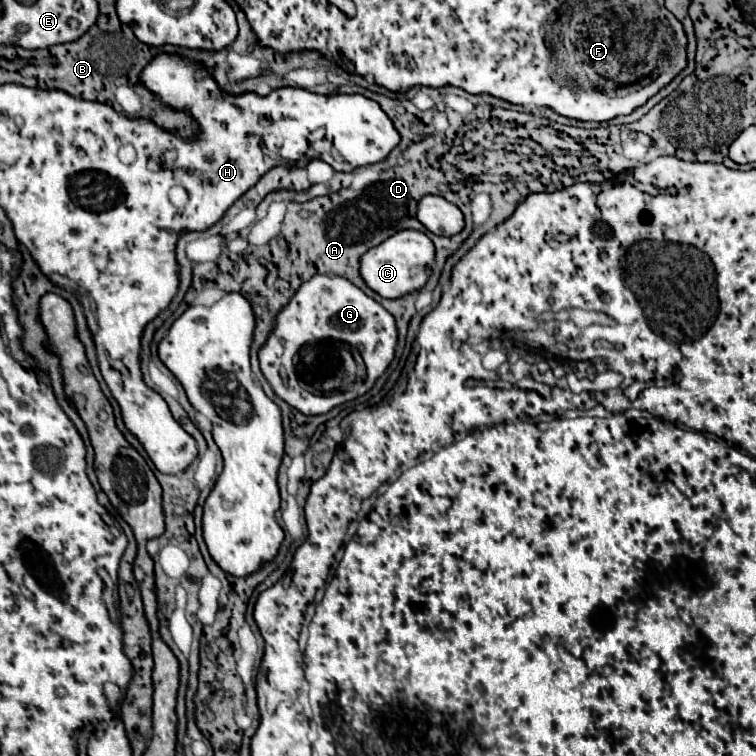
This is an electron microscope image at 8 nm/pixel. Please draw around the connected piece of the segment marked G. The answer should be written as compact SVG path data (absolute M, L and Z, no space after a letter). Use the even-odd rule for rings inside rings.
M314 274L310 280L300 284L300 288L288 300L288 304L276 314L276 324L258 352L258 360L262 374L270 382L274 394L292 408L300 410L302 414L312 416L312 414L324 414L334 406L354 400L356 396L368 392L374 386L376 378L392 362L396 340L398 340L398 330L394 316L388 310L384 310L374 298L366 296L360 288L356 288L352 282L348 282L342 276ZM312 338L344 338L344 342L352 342L352 346L360 350L360 356L368 366L368 378L360 386L356 386L356 390L332 394L308 394L308 390L300 386L296 370L292 370L292 358L296 350L300 350L304 342L312 342Z

